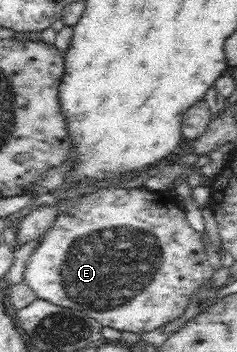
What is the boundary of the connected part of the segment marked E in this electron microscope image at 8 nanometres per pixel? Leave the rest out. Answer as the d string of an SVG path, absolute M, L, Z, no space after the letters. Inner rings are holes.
M100 189L96 193L84 195L76 202L72 203L70 209L56 217L52 226L40 238L37 248L27 259L24 270L23 282L35 292L35 297L47 300L55 305L69 309L78 309L89 314L93 319L101 323L102 327L113 327L119 331L132 331L133 333L144 334L179 319L189 305L189 297L197 291L199 287L205 285L207 279L211 279L214 269L209 264L209 257L205 254L202 236L197 233L187 222L185 210L176 197L167 193L151 193L147 189Z

